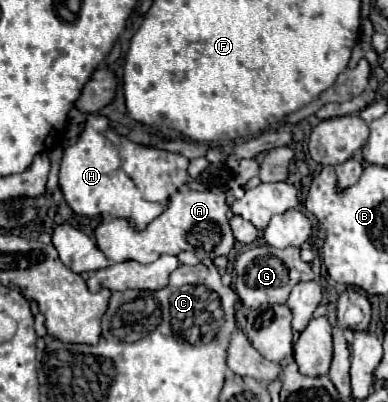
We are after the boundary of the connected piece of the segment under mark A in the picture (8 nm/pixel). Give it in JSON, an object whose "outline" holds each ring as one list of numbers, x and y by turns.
{"outline":[[182,189,176,191,164,209,162,215,158,215,146,229,138,231,134,221,116,217,116,219,104,219,94,229,94,239,98,249,108,257,110,263,120,261,140,261,140,263,152,263,160,255,178,255,182,251,196,253,198,259,214,259,218,255,228,255,234,247,234,235,228,225,226,217,228,205,224,193,212,193,212,191,192,191]]}

